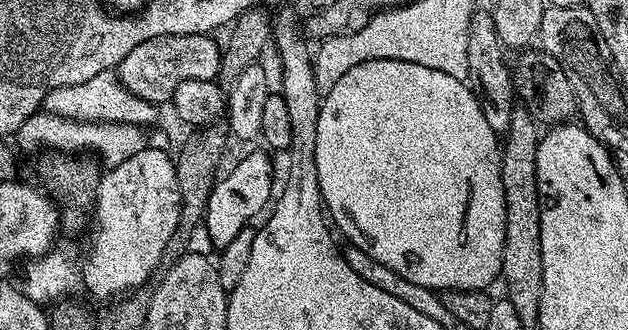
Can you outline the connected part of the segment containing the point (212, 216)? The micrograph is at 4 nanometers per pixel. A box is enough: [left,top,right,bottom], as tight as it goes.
[203,150,274,249]

